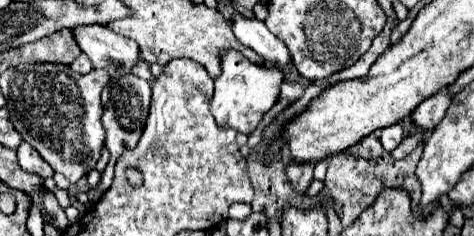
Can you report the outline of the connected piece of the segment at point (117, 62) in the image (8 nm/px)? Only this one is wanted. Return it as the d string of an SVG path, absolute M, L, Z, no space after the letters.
M78 25L72 29L72 35L92 67L106 69L110 79L130 75L132 67L142 61L138 43L114 33L106 25Z

